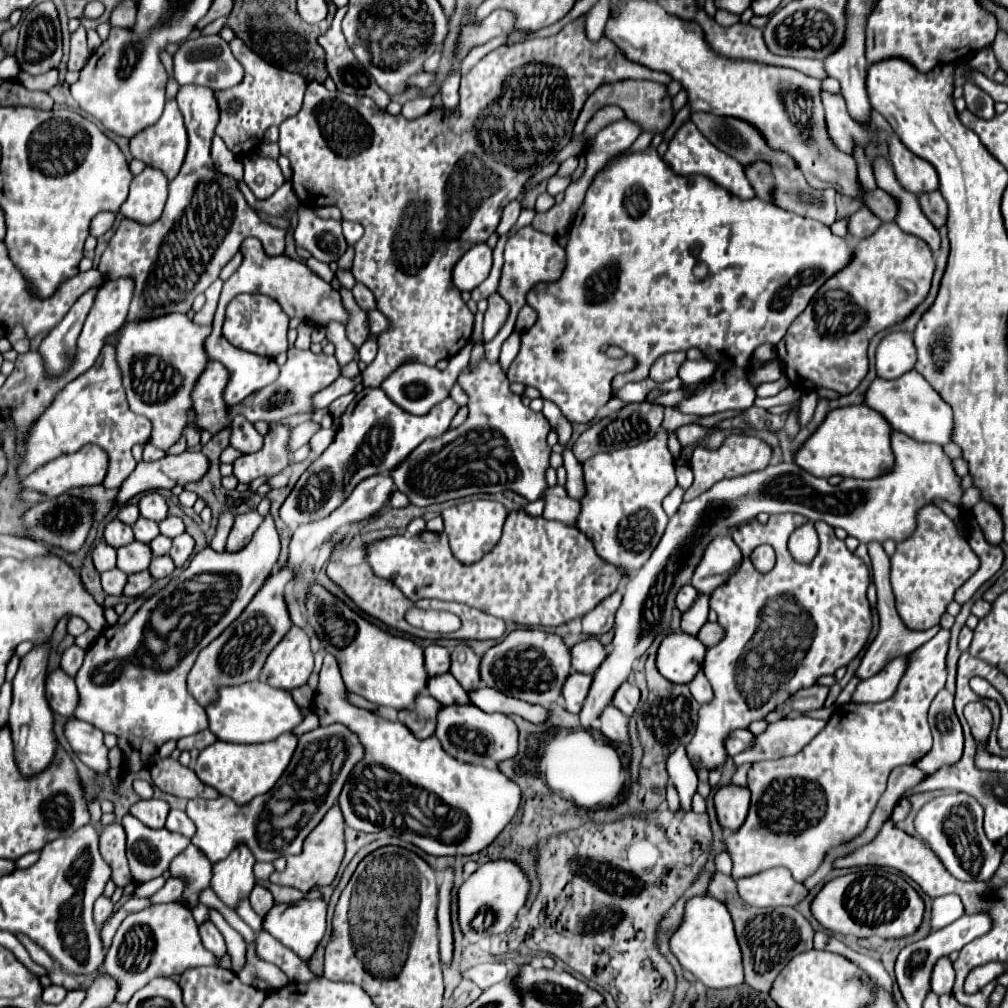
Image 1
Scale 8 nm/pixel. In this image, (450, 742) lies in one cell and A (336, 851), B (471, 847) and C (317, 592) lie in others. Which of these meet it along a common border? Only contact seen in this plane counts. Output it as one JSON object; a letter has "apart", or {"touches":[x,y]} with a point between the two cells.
{"A":"apart","B":{"touches":[453,756]},"C":"apart"}

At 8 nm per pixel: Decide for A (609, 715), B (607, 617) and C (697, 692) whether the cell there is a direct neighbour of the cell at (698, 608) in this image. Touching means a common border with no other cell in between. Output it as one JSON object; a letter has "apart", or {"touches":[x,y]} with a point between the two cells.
{"A":"apart","B":"apart","C":"apart"}

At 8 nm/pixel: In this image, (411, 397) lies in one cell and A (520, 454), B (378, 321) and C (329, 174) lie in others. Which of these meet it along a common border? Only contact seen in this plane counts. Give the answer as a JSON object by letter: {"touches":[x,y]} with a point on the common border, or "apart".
{"A":{"touches":[460,372]},"B":"apart","C":{"touches":[424,364]}}

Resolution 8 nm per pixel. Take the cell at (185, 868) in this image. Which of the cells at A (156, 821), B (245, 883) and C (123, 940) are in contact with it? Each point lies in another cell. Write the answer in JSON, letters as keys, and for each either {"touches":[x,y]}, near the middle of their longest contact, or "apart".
{"A":"apart","B":{"touches":[212,875]},"C":{"touches":[183,905]}}

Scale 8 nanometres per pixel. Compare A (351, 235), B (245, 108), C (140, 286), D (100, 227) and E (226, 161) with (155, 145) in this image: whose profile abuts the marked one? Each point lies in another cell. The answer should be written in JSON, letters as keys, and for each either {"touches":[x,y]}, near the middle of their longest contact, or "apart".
{"A":"apart","B":"apart","C":{"touches":[187,137]},"D":"apart","E":"apart"}

